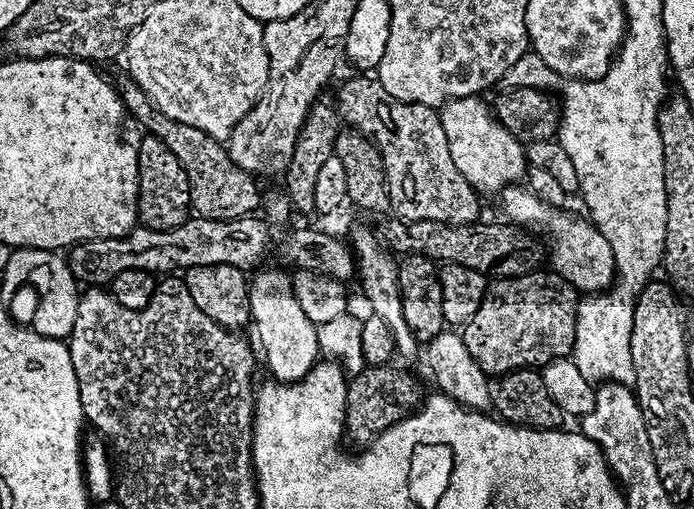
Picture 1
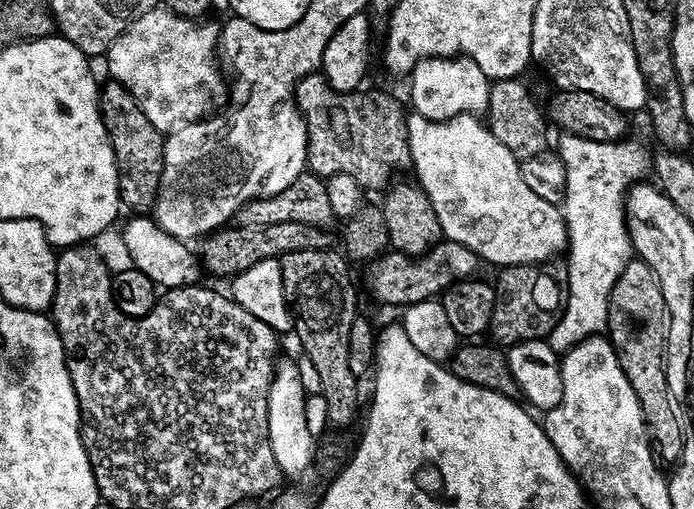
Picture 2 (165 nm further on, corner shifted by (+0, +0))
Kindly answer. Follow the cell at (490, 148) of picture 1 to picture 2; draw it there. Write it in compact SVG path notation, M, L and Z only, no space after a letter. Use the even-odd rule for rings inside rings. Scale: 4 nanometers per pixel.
M439 56L418 62L412 67L410 79L407 81L408 92L412 95L415 115L424 116L428 120L449 120L455 116L476 116L488 111L490 98L490 81L486 74L482 74L482 66L468 56Z

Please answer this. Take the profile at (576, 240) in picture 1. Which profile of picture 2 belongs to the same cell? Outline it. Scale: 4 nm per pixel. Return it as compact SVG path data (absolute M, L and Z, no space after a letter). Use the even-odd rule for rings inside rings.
M415 114L407 117L408 149L412 155L411 167L416 168L419 188L430 198L434 214L438 214L440 231L447 239L466 246L481 261L499 266L538 264L548 262L551 256L563 253L568 247L564 213L557 205L538 198L520 177L520 161L494 138L487 123L476 116L455 116L449 120L428 120Z

